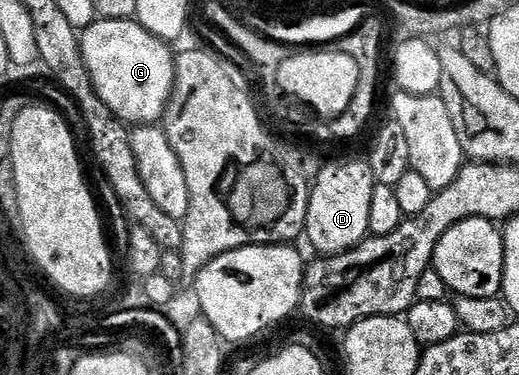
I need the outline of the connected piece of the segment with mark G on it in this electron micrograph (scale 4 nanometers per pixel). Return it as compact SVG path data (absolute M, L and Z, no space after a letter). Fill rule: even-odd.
M96 18L81 35L84 63L92 77L92 85L101 101L112 110L116 118L127 125L155 125L167 114L167 102L175 88L176 56L164 40L149 33L134 18L111 20Z

